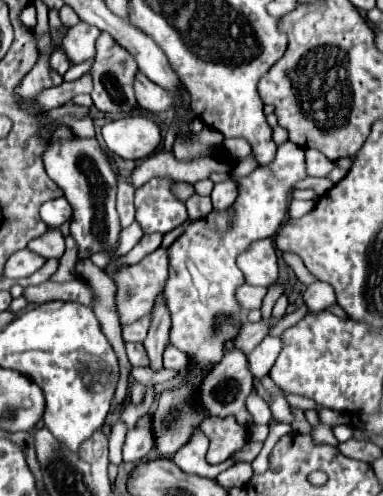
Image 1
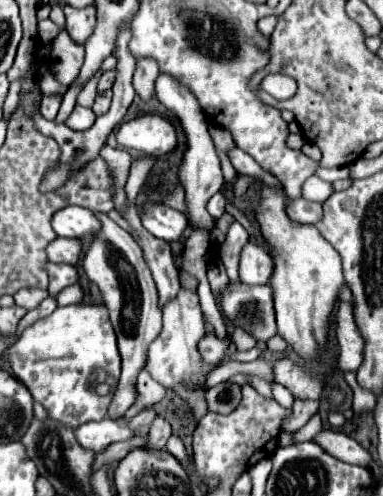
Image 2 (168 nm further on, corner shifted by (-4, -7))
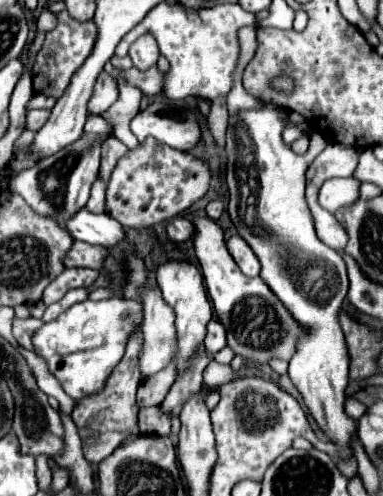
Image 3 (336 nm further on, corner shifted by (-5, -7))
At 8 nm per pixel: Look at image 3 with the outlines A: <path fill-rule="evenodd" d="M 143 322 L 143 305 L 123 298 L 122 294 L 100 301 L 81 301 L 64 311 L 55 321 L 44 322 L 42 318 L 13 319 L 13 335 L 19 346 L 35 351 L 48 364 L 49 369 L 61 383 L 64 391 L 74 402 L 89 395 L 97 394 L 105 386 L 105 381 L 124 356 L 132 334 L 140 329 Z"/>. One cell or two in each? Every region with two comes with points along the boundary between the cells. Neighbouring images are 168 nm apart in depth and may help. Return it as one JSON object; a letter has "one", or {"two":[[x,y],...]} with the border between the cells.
{"A":{"two":[[45,322],[32,336],[32,344],[35,350]]}}

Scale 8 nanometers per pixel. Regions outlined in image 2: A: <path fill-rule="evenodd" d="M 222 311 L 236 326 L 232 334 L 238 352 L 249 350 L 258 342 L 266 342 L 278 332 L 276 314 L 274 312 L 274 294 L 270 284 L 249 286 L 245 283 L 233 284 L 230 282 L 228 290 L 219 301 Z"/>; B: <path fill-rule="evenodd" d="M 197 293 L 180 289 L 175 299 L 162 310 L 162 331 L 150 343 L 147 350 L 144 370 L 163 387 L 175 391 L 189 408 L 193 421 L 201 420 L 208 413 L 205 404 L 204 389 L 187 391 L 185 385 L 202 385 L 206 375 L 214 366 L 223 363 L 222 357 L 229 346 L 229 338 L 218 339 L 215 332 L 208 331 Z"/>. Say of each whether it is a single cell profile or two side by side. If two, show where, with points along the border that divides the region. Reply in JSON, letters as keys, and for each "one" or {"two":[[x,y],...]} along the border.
{"A":{"two":[[236,327],[240,326],[246,329],[258,341]]},"B":{"two":[[207,330],[197,343],[197,350],[200,358],[213,366]]}}

